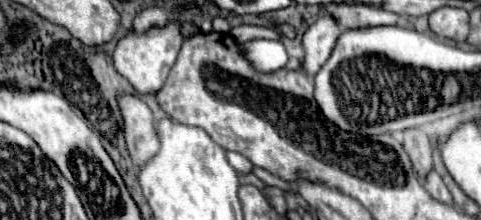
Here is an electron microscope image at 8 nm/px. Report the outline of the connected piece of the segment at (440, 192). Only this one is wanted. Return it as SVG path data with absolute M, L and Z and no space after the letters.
M431 170L431 172L427 174L427 178L425 178L425 188L427 188L427 192L429 192L435 200L441 200L443 204L453 204L451 192L447 190L445 182L441 180L441 176L439 176L435 170Z

